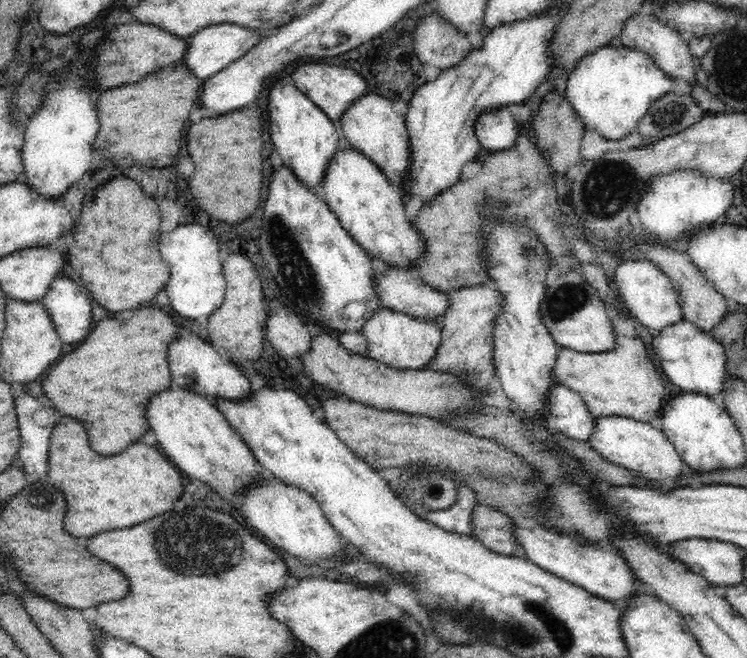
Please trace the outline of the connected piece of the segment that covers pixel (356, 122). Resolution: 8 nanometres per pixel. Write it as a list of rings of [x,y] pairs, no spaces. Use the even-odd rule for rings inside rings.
[[[364,92],[346,112],[340,116],[344,136],[352,148],[374,161],[386,178],[402,188],[407,166],[410,165],[410,141],[407,138],[406,117],[397,115],[392,108],[392,101],[374,92]]]

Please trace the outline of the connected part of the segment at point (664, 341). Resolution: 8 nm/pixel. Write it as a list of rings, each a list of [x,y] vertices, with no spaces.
[[[683,320],[664,328],[654,338],[653,349],[661,360],[660,366],[674,386],[683,393],[714,397],[723,392],[727,372],[725,348],[714,340],[710,332],[702,332],[694,322]]]

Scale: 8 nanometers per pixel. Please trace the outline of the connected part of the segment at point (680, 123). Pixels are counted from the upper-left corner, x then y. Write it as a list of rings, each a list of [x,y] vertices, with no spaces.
[[[672,90],[650,105],[638,123],[638,132],[648,138],[672,136],[690,128],[705,114],[694,97]]]

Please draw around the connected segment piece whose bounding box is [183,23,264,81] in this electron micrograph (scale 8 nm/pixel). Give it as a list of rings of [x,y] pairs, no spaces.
[[[214,24],[207,25],[206,28],[200,28],[198,32],[195,32],[187,38],[186,56],[183,57],[184,64],[190,68],[190,72],[194,76],[198,76],[203,81],[214,76],[216,72],[220,72],[222,68],[232,64],[240,57],[245,56],[246,52],[250,48],[254,48],[254,45],[258,44],[263,37],[262,34],[256,34],[256,30],[246,30],[246,28],[240,28],[236,24]]]

